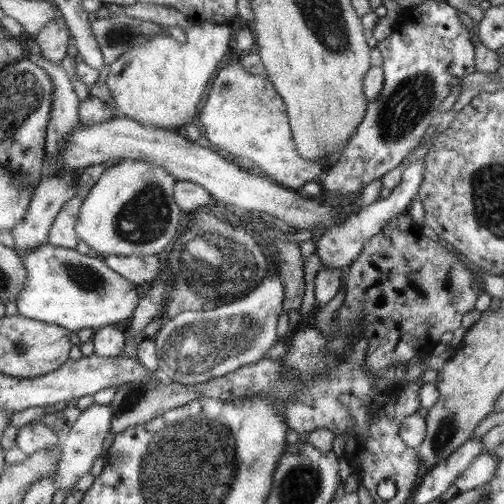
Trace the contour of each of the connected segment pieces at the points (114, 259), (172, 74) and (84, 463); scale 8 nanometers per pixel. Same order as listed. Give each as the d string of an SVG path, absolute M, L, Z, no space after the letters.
M145 254L142 257L132 256L107 256L103 261L114 272L127 278L136 285L143 285L146 282L154 282L161 270L160 262L163 261L163 254Z
M195 22L186 30L186 42L180 43L171 35L154 35L144 44L133 46L112 61L110 72L106 75L106 84L113 96L119 115L138 121L143 125L152 125L168 130L182 131L195 117L202 92L208 86L208 80L218 70L222 56L227 54L232 37L232 28L206 22Z
M92 404L89 408L82 411L72 429L68 432L66 439L61 444L61 451L57 462L57 475L54 482L57 490L71 492L74 484L84 474L89 473L98 455L105 452L107 443L111 438L111 419L112 410L109 406L100 406Z

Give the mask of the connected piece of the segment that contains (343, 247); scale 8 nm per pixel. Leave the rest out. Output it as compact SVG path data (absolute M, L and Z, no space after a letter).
M418 159L408 165L403 172L401 183L391 190L388 198L379 198L375 203L365 207L359 207L355 213L350 213L343 223L330 228L315 242L315 252L318 253L322 262L321 268L347 268L362 252L364 243L370 237L378 234L378 231L392 218L408 212L412 199L417 196L420 185L423 181L424 159Z

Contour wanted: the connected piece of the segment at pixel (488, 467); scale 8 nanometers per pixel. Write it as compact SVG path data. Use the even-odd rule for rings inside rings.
M480 453L459 477L454 479L454 485L460 491L468 492L478 486L488 484L497 471L498 457L491 453Z

